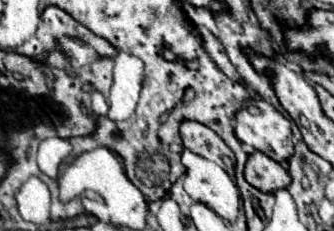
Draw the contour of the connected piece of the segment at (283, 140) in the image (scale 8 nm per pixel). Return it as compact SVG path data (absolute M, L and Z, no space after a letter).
M247 99L235 115L235 137L275 161L293 155L291 121L263 99Z

